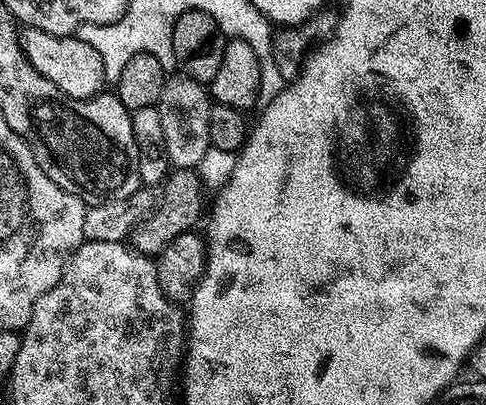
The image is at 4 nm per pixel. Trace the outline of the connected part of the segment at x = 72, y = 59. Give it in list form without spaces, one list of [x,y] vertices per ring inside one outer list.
[[[26,26],[18,33],[18,44],[34,69],[72,98],[88,100],[99,95],[103,91],[102,84],[107,83],[100,54],[96,54],[96,50],[92,50],[92,46],[88,46],[88,42],[84,42],[76,34],[53,36],[39,28]]]

